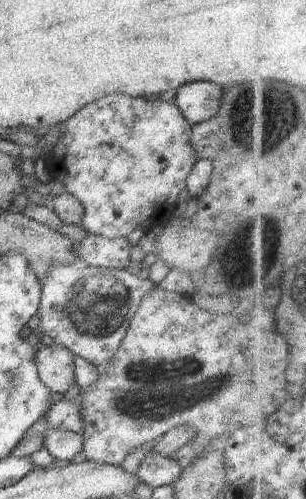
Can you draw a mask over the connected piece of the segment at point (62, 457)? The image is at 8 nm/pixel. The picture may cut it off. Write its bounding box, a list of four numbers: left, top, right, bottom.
[42,428,84,463]

